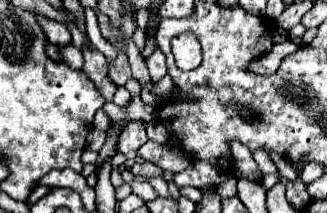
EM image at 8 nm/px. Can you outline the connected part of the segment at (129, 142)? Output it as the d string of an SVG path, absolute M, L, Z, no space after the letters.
M130 122L122 134L120 134L120 142L118 142L118 152L128 154L132 150L138 150L144 142L148 140L146 136L146 126L142 122Z

